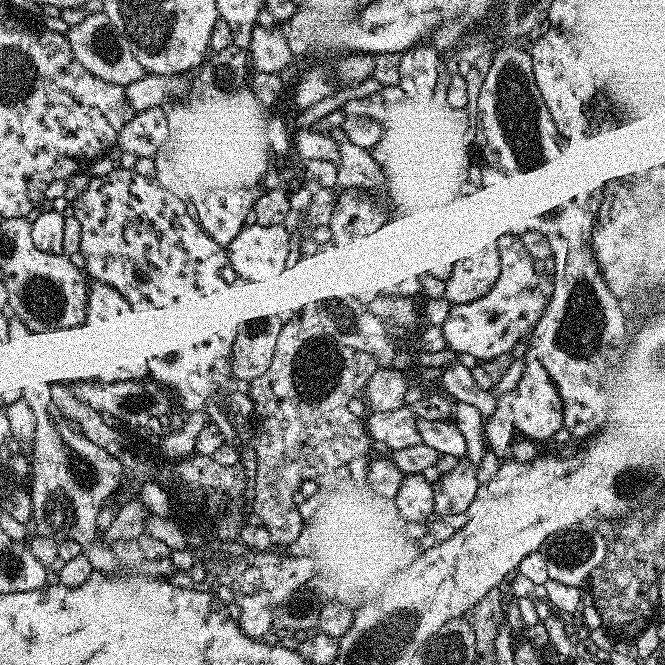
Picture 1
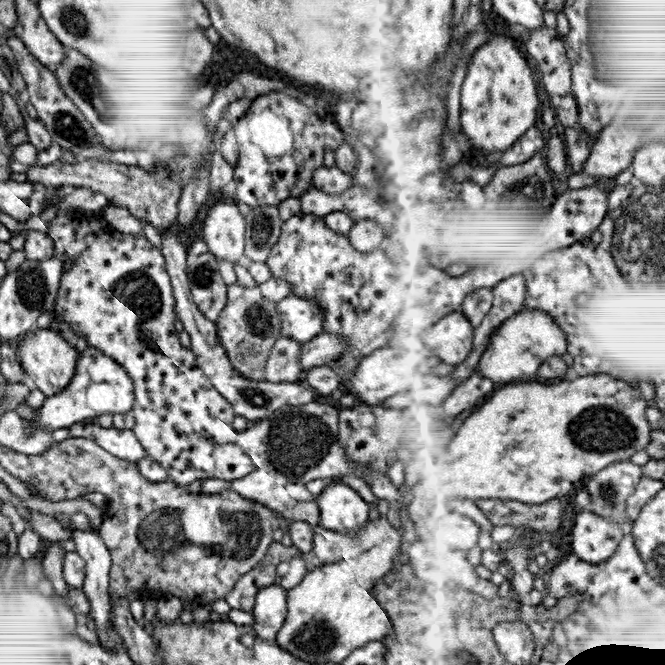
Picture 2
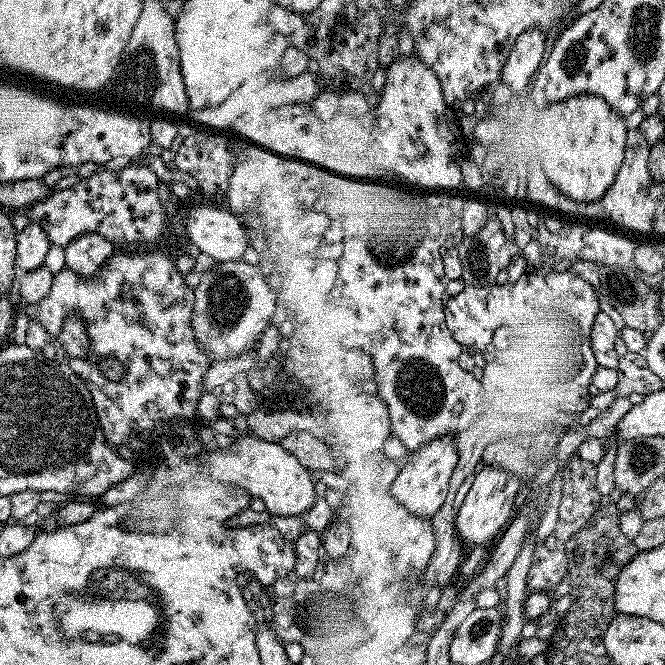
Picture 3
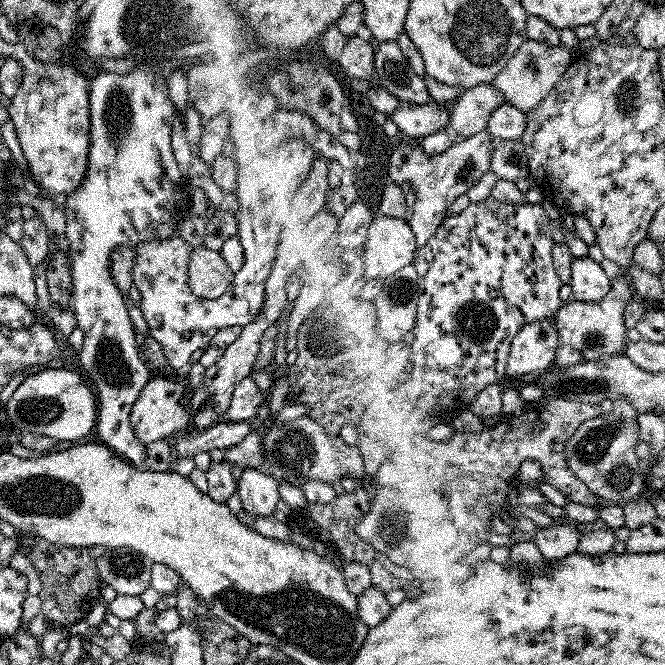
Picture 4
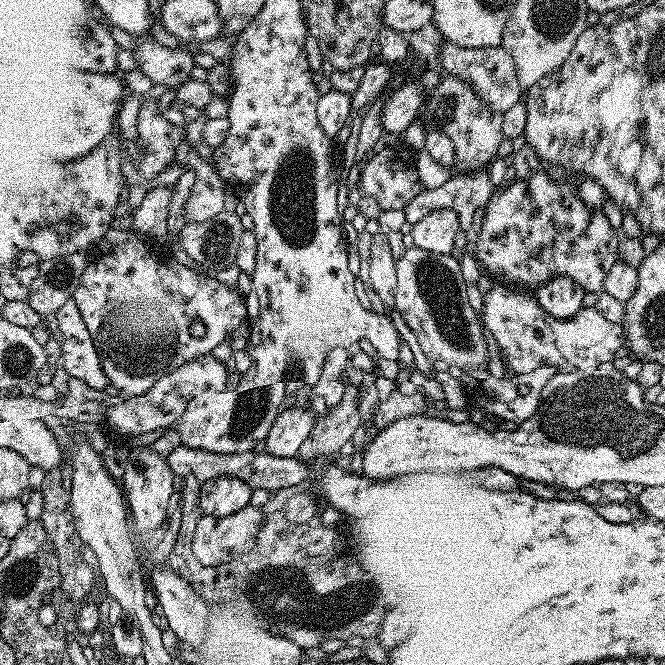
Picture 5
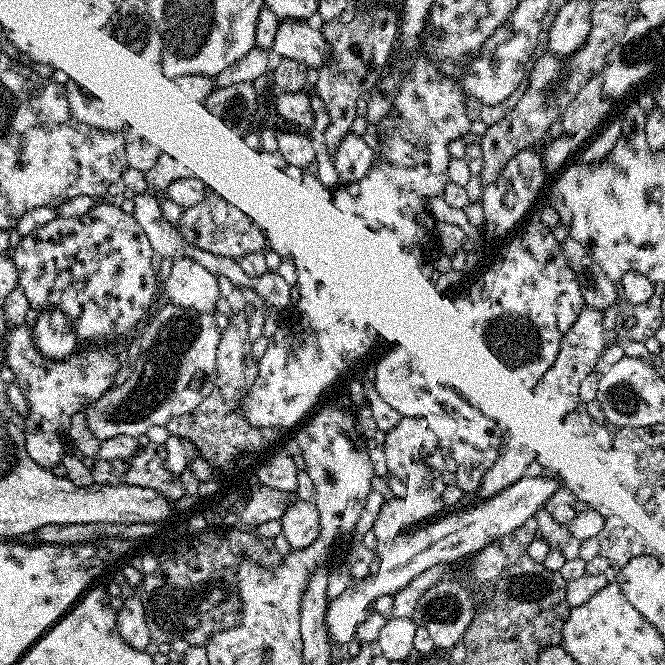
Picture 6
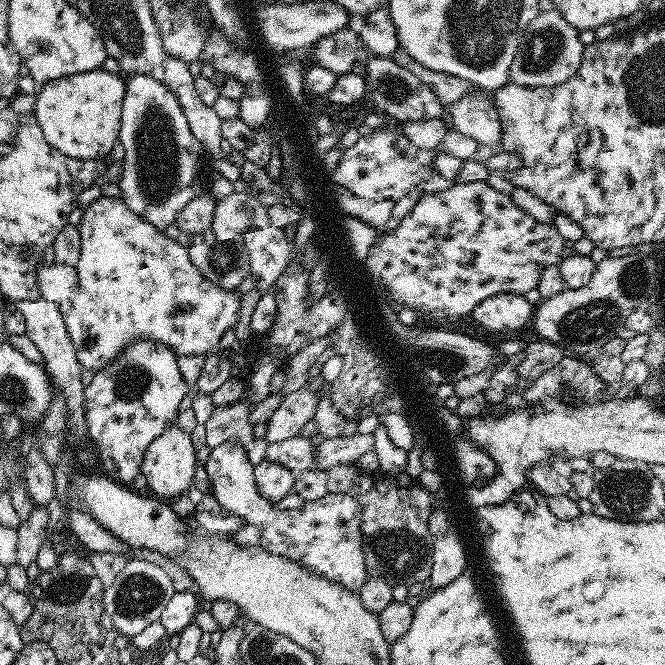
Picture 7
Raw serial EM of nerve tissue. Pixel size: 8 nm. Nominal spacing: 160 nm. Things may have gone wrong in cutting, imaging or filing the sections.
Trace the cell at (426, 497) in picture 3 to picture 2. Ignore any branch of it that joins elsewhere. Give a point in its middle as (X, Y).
(339, 509)

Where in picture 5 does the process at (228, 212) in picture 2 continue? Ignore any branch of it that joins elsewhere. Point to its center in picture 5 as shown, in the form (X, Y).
(437, 234)

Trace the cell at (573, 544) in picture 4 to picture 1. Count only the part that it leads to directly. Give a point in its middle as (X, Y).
(69, 481)

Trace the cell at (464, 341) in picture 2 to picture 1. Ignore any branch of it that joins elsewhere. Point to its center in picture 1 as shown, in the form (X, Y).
(529, 402)

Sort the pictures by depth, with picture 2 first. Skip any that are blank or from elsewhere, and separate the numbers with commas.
2, 4, 1, 7, 6, 5, 3

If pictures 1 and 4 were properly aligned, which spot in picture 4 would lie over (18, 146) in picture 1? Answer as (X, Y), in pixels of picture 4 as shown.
(615, 179)

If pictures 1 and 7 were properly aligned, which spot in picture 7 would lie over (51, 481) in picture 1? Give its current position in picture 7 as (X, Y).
(572, 432)

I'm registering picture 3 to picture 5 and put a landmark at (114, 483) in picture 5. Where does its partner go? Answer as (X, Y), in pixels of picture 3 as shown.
(530, 475)

